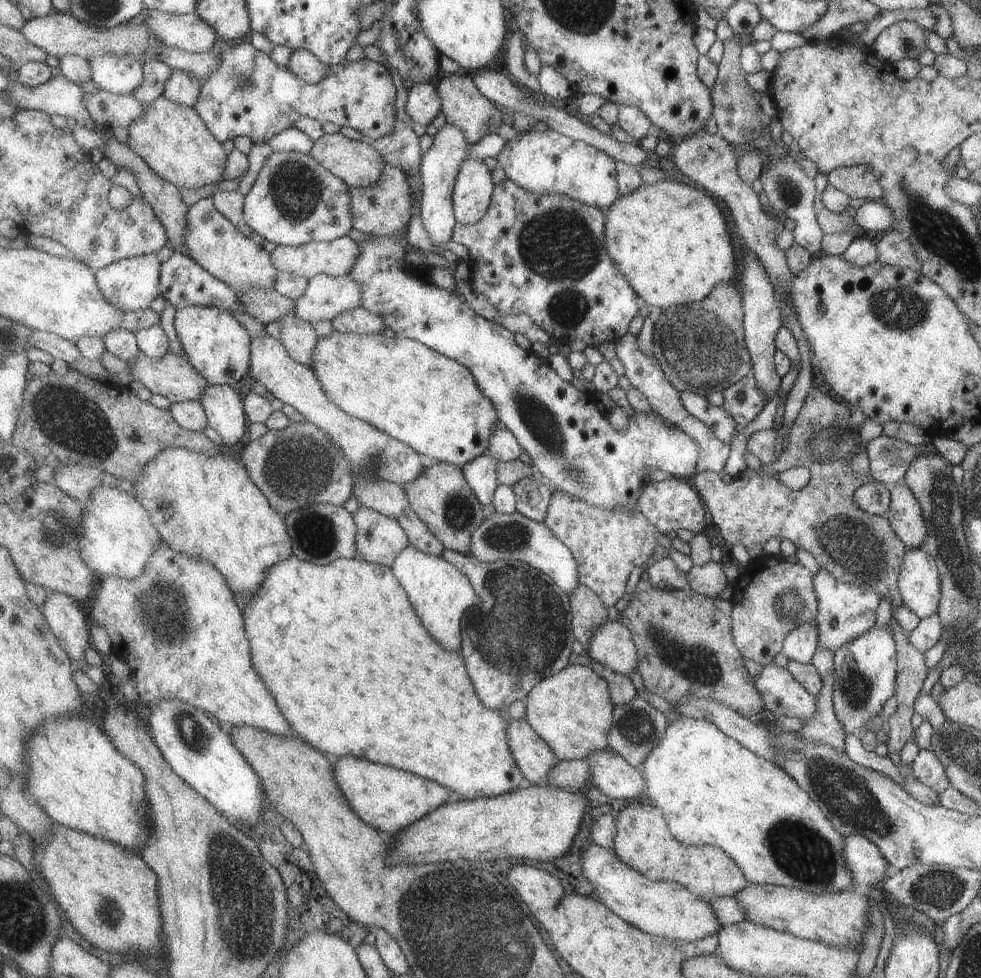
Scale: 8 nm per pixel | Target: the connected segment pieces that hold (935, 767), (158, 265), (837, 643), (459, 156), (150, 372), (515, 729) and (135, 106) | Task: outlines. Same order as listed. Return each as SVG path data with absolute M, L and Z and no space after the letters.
M931 749L920 750L911 763L911 778L939 794L950 786L943 765L935 758Z
M149 253L138 257L121 259L117 263L95 270L95 278L99 281L99 288L111 304L121 308L123 312L135 312L149 309L155 298L159 298L162 288L159 288L163 262L157 253Z
M819 568L812 574L812 584L817 597L817 616L814 622L818 630L816 646L819 648L835 652L837 648L855 640L874 625L880 600L879 594L875 594L871 588L837 583L825 568Z
M446 122L445 126L433 136L433 143L429 150L423 154L421 174L423 178L422 211L421 219L426 233L432 240L431 243L443 248L445 242L453 239L454 230L458 223L455 214L454 190L461 172L463 162L469 156L471 145L467 140L466 132L459 125Z
M172 350L167 356L163 356L159 360L151 358L141 351L141 354L133 362L127 362L127 364L129 364L135 380L143 383L152 394L166 396L172 403L179 403L185 400L201 401L207 386L210 384L206 378L199 374L199 371L191 364L187 356L177 356Z
M508 714L506 717L509 720L507 734L510 736L510 751L514 752L527 783L545 784L544 781L560 761L559 757L525 717L515 720Z
M105 89L85 94L85 104L101 130L131 126L145 108L133 95L118 95Z

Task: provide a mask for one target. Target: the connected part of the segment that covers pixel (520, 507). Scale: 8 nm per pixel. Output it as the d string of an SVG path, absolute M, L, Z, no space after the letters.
M532 477L517 482L513 490L517 495L517 511L533 520L545 523L553 490Z

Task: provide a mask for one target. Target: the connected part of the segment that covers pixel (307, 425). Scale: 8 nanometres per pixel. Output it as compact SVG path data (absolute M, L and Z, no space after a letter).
M307 420L292 422L291 426L285 430L270 430L265 436L251 440L244 449L241 460L246 465L255 484L259 485L270 500L271 506L276 511L279 510L283 516L293 510L309 508L317 503L344 506L347 500L354 495L355 485L353 472L351 472L351 460L347 458L343 448L339 448L339 445L331 440L331 436L327 436L325 430Z

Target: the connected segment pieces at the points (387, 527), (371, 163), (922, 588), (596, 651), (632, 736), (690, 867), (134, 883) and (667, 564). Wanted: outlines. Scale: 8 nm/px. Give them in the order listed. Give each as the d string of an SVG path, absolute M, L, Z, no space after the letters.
M361 504L353 516L358 524L358 554L363 560L392 567L403 550L411 545L406 529L397 519L385 516L365 504Z
M325 133L315 141L310 153L319 161L319 164L323 164L323 168L334 172L335 176L341 178L350 189L375 186L382 179L383 170L387 166L386 160L383 160L379 152L375 152L375 148L369 141L350 139L341 133Z
M921 547L905 549L897 588L902 604L917 618L937 612L941 600L939 574L936 562Z
M607 620L599 624L589 636L588 656L613 672L628 676L636 672L638 651L630 629L619 621Z
M635 695L629 702L614 706L613 725L610 727L608 746L636 769L639 769L641 762L649 754L649 750L663 738L663 732L667 728L667 724L668 720L663 712L659 712L645 699Z
M629 803L615 817L613 852L623 863L652 881L673 881L703 902L719 897L734 897L747 884L739 867L723 850L709 845L681 844L673 838L663 813L653 805Z
M53 822L53 836L49 840L34 839L34 849L36 870L47 880L54 900L84 939L95 947L116 955L129 956L129 952L137 952L133 954L135 957L139 957L139 954L163 954L163 914L159 898L159 876L139 856L139 852L123 848L99 836L91 836L87 832L67 828L57 822Z
M669 556L649 563L645 571L649 582L661 590L691 590L686 573L677 569Z

